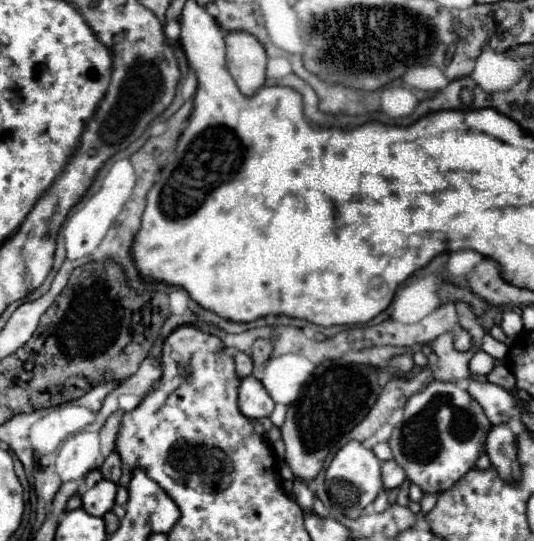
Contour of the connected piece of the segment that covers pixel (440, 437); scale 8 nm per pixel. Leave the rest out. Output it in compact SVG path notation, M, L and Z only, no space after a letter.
M429 383L425 391L415 393L407 401L403 415L403 421L393 427L389 447L395 463L423 493L443 493L451 489L485 453L485 437L491 423L479 403L459 383Z

